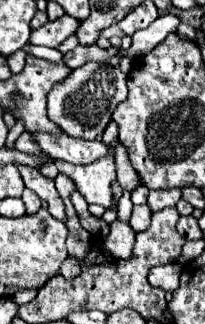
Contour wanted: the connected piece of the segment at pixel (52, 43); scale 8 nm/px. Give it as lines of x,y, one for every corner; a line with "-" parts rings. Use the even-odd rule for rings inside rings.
61,16
55,22
47,22
41,28
31,32
29,42
31,44
39,44
39,46
49,46
49,48
57,48
67,36
75,34
79,28
79,20
71,18
71,16

